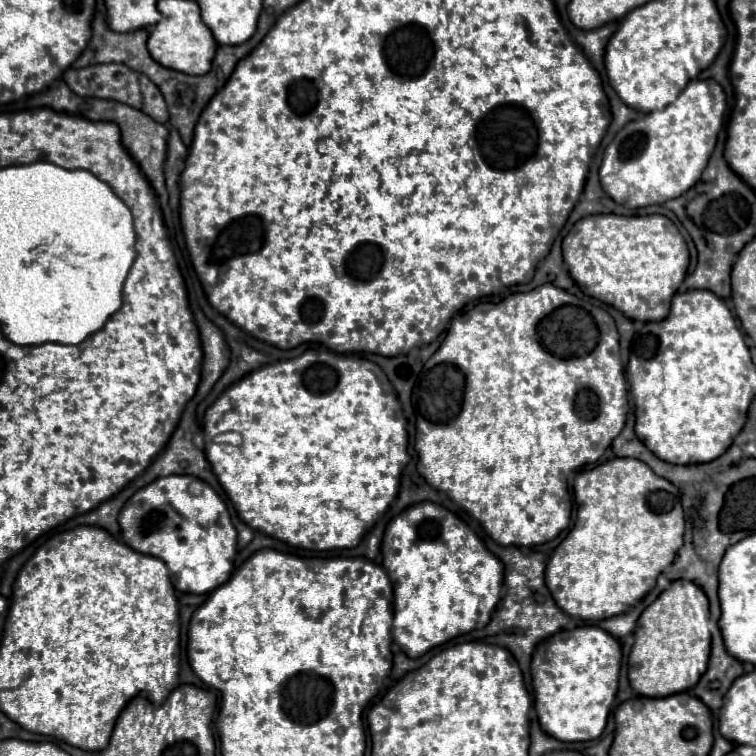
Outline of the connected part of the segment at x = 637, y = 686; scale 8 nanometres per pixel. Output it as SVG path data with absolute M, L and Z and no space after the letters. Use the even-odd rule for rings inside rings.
M672 581L658 599L644 609L634 631L634 647L628 657L632 689L644 697L668 697L698 683L710 659L708 597L692 581Z

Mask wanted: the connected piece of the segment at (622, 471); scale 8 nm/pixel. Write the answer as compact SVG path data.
M616 457L590 471L582 471L574 481L576 489L576 523L568 537L554 549L546 565L546 585L556 605L570 617L584 621L600 621L628 611L654 585L658 575L668 567L682 547L684 511L678 489L658 477L646 463L630 457Z

